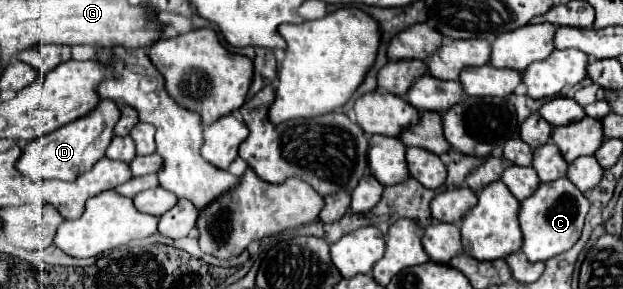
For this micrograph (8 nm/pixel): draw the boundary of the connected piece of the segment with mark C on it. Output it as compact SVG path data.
M566 177L556 179L552 183L540 183L534 195L522 201L520 209L520 227L524 233L522 251L530 261L546 261L568 251L582 235L582 225L586 213L590 209L590 201L584 193Z

